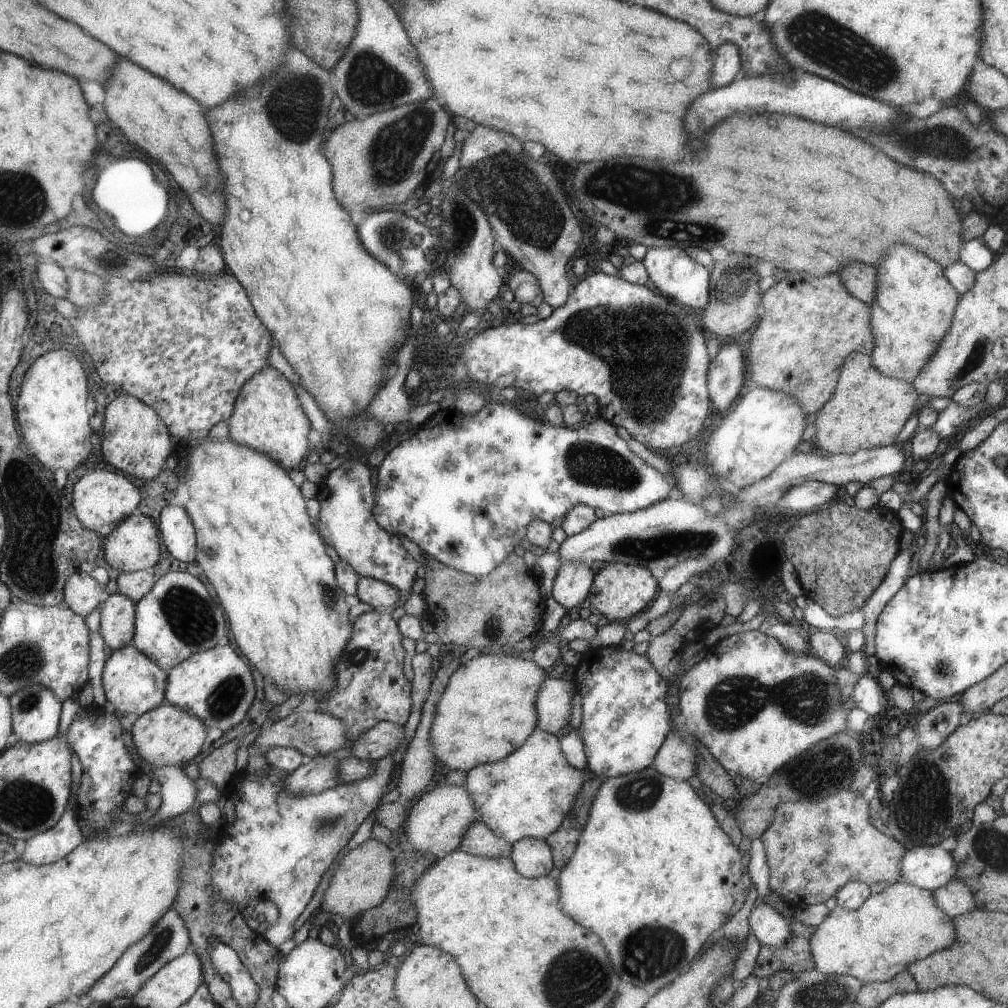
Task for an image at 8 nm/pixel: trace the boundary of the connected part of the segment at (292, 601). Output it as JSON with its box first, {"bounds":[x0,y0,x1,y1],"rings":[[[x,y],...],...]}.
{"bounds":[181,439,351,701],"rings":[[[205,439],[197,442],[196,446],[189,449],[187,456],[187,469],[181,481],[184,481],[190,499],[186,502],[185,508],[192,516],[196,525],[198,536],[198,555],[196,562],[203,568],[208,580],[213,582],[213,590],[217,594],[217,600],[224,604],[225,612],[229,615],[229,630],[233,634],[233,640],[237,648],[243,652],[243,656],[253,664],[255,670],[262,676],[269,676],[276,688],[281,690],[285,696],[302,694],[303,698],[314,698],[316,701],[327,697],[336,688],[335,664],[340,658],[341,651],[351,639],[351,622],[349,622],[349,610],[345,604],[345,594],[336,583],[335,563],[327,556],[324,542],[320,534],[313,528],[311,519],[305,510],[305,500],[299,492],[299,488],[287,478],[287,472],[281,470],[276,462],[267,455],[251,447],[240,445],[231,439],[213,440]]]}

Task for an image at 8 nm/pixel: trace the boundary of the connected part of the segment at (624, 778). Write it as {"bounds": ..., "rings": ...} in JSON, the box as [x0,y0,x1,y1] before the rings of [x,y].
{"bounds":[556,766,749,994],"rings":[[[651,766],[640,772],[630,773],[617,777],[604,779],[597,788],[592,807],[589,808],[588,819],[585,820],[584,831],[581,832],[579,843],[573,852],[572,859],[561,868],[556,883],[560,890],[560,907],[567,916],[577,920],[581,926],[593,928],[601,940],[605,940],[605,948],[609,948],[609,960],[613,960],[613,968],[616,974],[621,976],[621,982],[631,982],[637,988],[645,988],[649,994],[655,994],[659,988],[675,980],[675,976],[683,973],[683,966],[687,966],[691,960],[695,960],[695,954],[699,953],[701,944],[705,938],[713,932],[719,930],[739,908],[744,904],[747,895],[749,878],[745,876],[745,868],[741,864],[741,854],[739,850],[731,844],[727,834],[721,830],[719,824],[715,822],[710,806],[707,806],[689,786],[687,781],[679,781],[670,777],[658,774]]]}

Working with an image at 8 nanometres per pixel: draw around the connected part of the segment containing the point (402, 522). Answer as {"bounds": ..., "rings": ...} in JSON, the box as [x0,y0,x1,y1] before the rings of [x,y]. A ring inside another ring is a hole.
{"bounds":[373,398,671,576],"rings":[[[488,398],[484,406],[474,414],[464,415],[456,409],[438,410],[432,416],[429,416],[423,424],[415,428],[417,432],[403,442],[397,444],[390,451],[385,451],[385,458],[375,469],[373,475],[373,489],[375,490],[375,520],[376,524],[391,535],[401,536],[404,542],[407,542],[412,548],[420,548],[425,556],[437,560],[440,564],[447,566],[469,575],[484,576],[489,575],[499,564],[509,556],[509,552],[527,536],[528,525],[533,520],[539,520],[549,524],[549,527],[555,529],[564,521],[568,511],[577,504],[581,504],[591,509],[599,508],[604,514],[613,515],[616,513],[631,513],[641,509],[648,508],[655,502],[661,501],[667,490],[671,488],[663,474],[659,474],[653,468],[647,468],[645,462],[641,462],[631,450],[627,448],[626,442],[621,440],[615,434],[615,426],[611,426],[608,421],[603,421],[599,416],[595,420],[582,428],[572,429],[563,427],[549,426],[541,424],[527,414],[515,410],[513,406],[507,406],[507,402]]]}

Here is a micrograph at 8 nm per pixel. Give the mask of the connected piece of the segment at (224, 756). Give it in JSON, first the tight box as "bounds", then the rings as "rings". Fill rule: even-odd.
{"bounds":[199,737,239,792],"rings":[[[235,737],[219,748],[213,749],[200,763],[199,772],[202,778],[210,780],[219,792],[225,792],[235,770],[235,751],[239,738]]]}

